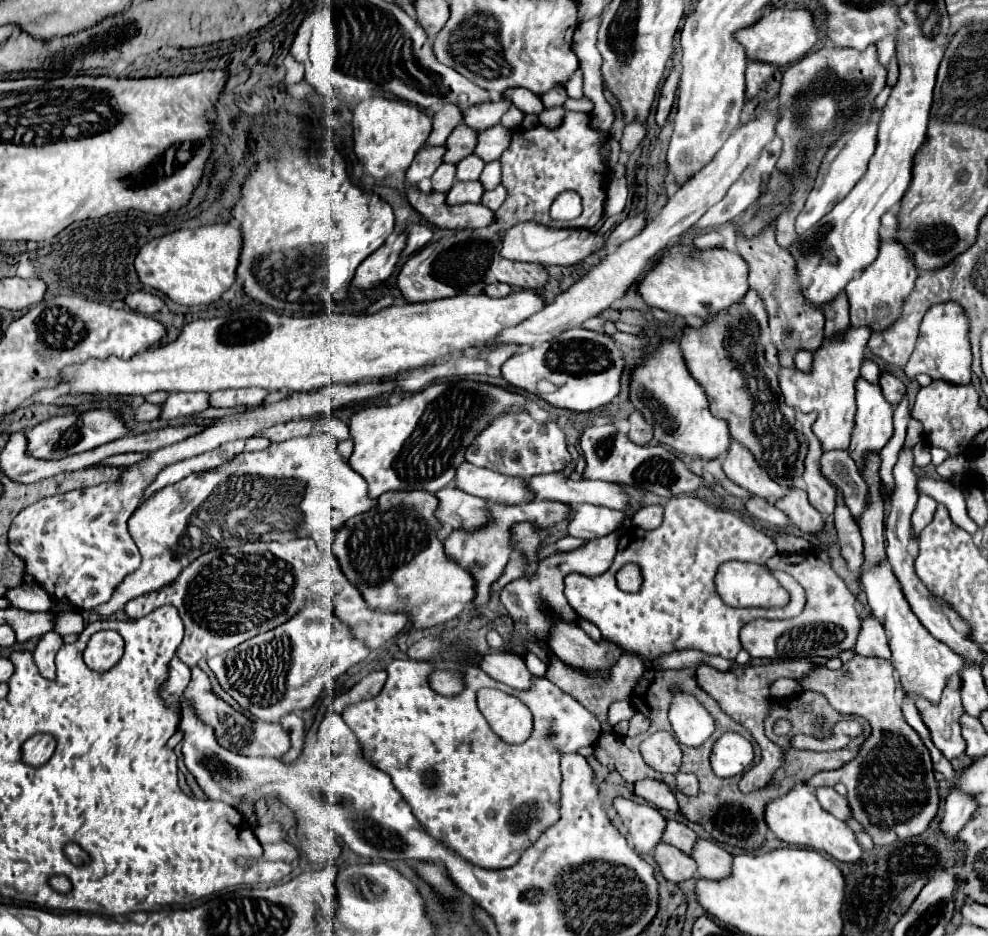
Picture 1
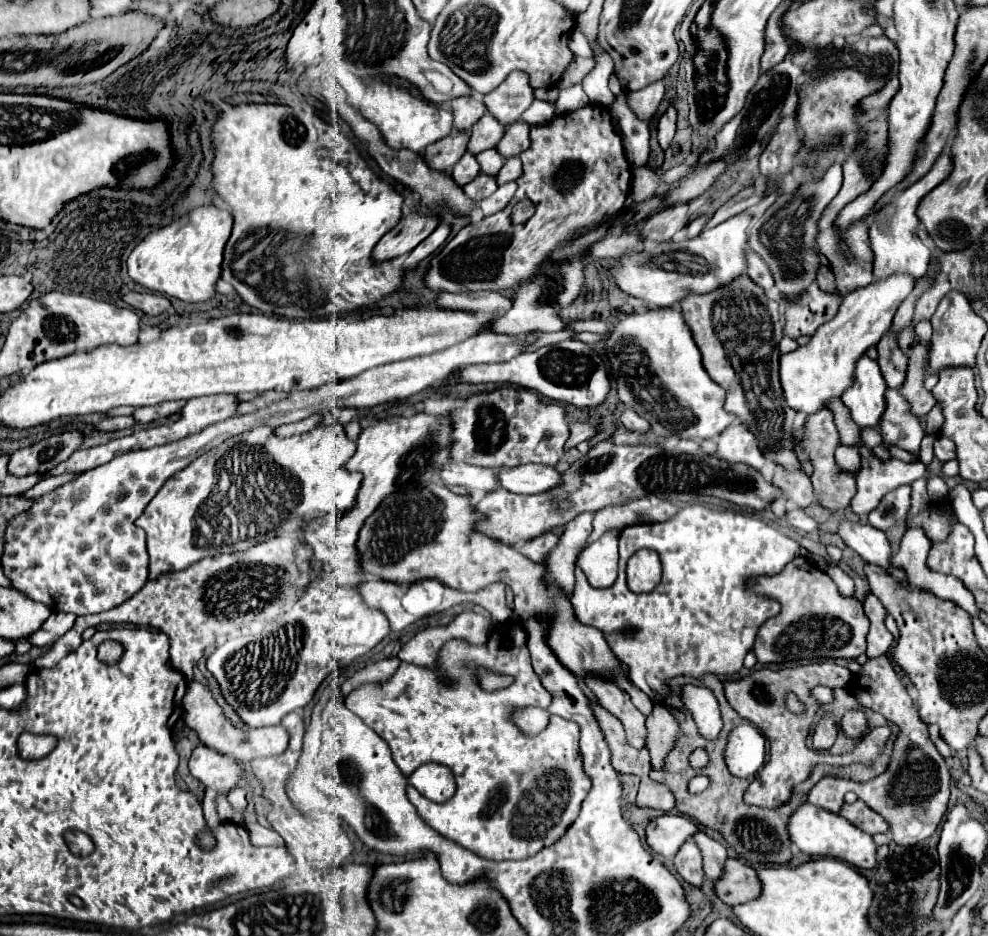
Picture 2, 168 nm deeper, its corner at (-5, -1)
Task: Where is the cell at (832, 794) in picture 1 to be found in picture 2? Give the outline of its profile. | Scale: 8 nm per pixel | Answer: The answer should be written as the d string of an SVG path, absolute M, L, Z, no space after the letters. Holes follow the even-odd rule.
M862 800L854 804L844 804L840 810L840 816L844 816L848 822L858 826L866 834L888 834L890 832L888 822L880 814L870 810Z

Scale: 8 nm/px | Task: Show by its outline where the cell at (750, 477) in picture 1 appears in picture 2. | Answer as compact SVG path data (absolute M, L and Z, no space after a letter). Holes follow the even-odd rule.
M734 422L716 438L716 454L728 462L746 462L760 470L764 466L764 454L758 446L758 440L742 422Z

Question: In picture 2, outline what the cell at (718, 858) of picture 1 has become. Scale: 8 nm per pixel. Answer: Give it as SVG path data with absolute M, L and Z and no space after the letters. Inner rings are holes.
M730 858L726 862L724 876L714 886L718 898L728 906L756 900L762 894L762 884L758 880L756 870L736 858Z

